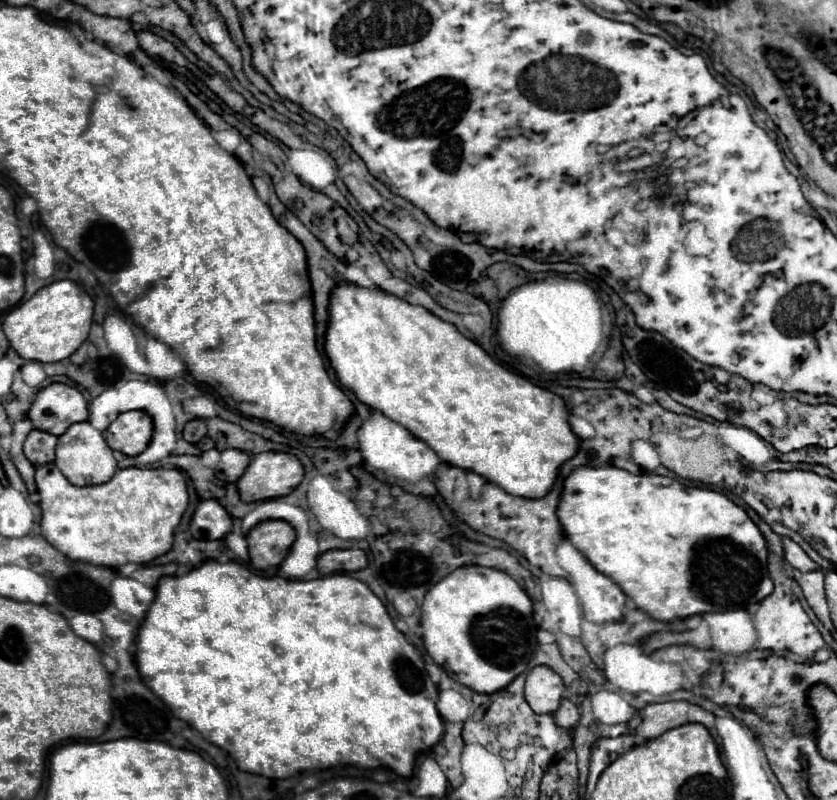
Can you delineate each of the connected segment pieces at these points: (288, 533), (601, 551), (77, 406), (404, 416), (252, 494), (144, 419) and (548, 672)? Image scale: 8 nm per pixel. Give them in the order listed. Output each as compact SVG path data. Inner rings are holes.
M266 520L254 526L246 540L254 568L264 570L268 566L278 566L284 560L288 548L296 540L296 532L284 520Z
M584 466L584 468L574 470L566 478L566 482L564 482L564 494L562 494L560 506L558 506L558 518L560 518L560 524L564 526L566 538L594 564L594 568L598 568L598 572L610 576L626 592L626 596L630 596L630 600L640 610L644 610L648 616L652 616L654 620L674 622L674 620L690 618L694 614L746 610L750 606L760 604L774 590L772 578L768 574L768 546L766 546L766 540L764 540L762 532L750 520L750 516L746 514L744 508L740 508L738 504L734 504L732 500L728 500L724 494L720 494L716 490L706 490L706 488L696 488L696 486L684 486L684 484L676 479L658 474L638 474L638 476L634 476L628 470L616 468L616 466L600 466L600 468Z
M50 384L36 394L28 418L34 428L62 436L70 424L88 420L88 404L80 390L66 384Z
M342 284L334 288L330 298L330 322L324 348L338 380L354 390L360 402L378 408L378 412L414 432L444 462L472 470L512 496L526 496L530 500L546 496L554 488L558 468L578 454L580 438L574 434L570 410L558 394L508 372L476 342L462 336L454 324L440 320L422 306L412 306L386 292L370 292L356 284Z
M262 452L252 458L236 484L242 502L258 502L288 496L302 478L304 468L296 456L284 452Z
M142 410L124 412L110 424L104 438L112 450L126 456L138 456L152 438L152 418Z
M536 666L526 676L526 702L536 714L552 714L564 698L562 678L548 666Z

